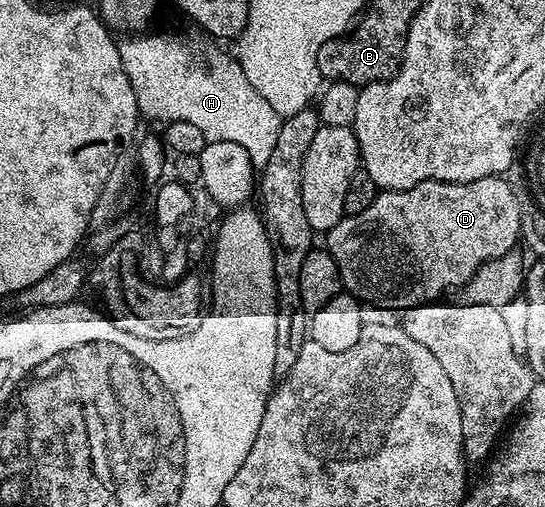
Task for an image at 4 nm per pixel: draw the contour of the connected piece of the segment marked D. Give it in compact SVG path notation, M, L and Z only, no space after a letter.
M499 175L477 179L476 181L466 181L465 183L457 183L456 181L422 181L420 185L414 185L411 189L383 191L375 198L375 202L372 205L365 207L365 211L361 211L352 217L344 215L333 228L326 230L325 237L327 237L327 242L325 242L325 248L328 253L333 255L333 259L337 263L339 274L343 280L343 289L364 302L376 301L379 305L388 305L391 309L399 309L398 311L406 311L424 303L435 303L442 298L439 296L446 289L462 290L481 265L492 258L503 257L516 248L515 244L520 244L523 231L523 209L520 205L521 197L515 193L518 193L516 186L511 185L508 180Z

